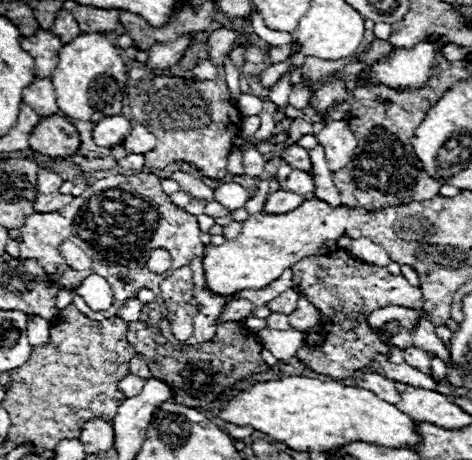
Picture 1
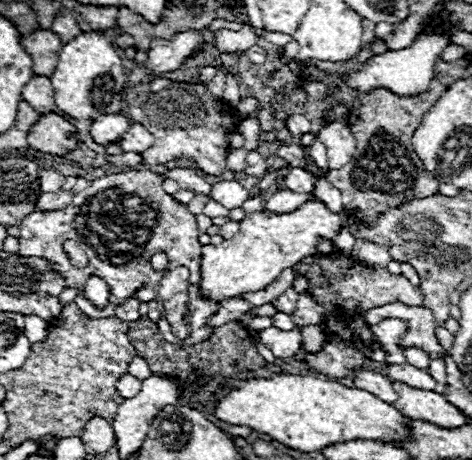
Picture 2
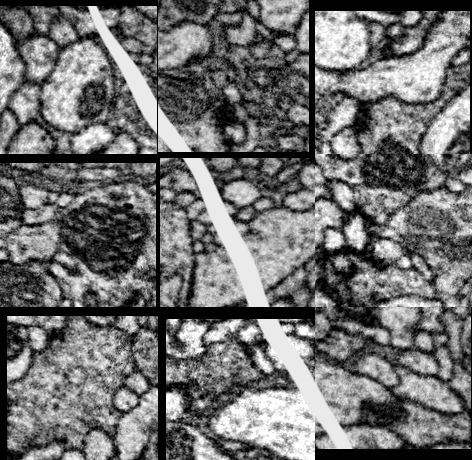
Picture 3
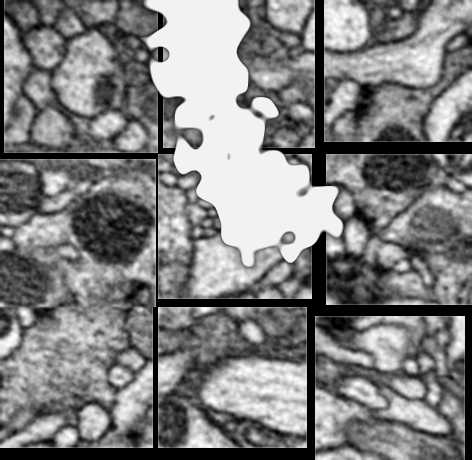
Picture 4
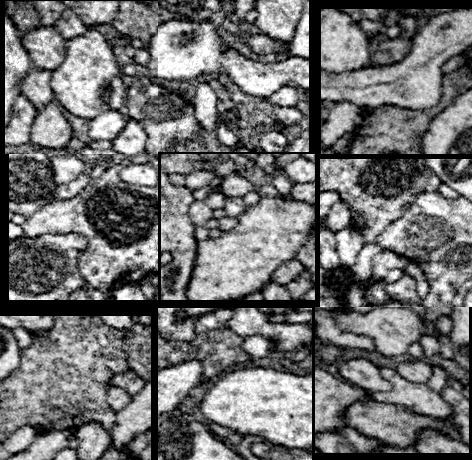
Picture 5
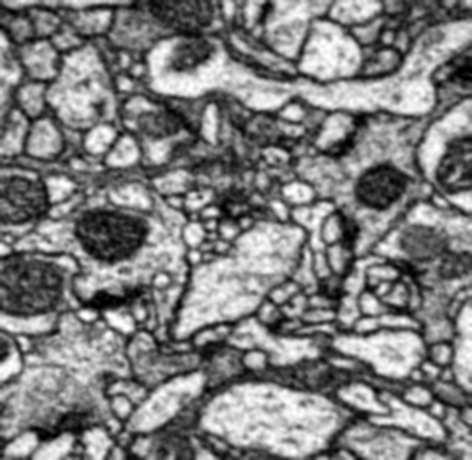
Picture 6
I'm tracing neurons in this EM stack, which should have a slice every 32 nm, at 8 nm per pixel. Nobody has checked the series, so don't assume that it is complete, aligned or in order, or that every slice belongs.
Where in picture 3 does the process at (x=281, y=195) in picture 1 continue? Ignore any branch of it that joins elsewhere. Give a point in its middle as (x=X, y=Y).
(x=302, y=200)

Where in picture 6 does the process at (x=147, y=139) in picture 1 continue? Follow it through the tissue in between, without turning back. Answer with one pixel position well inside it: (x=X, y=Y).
(x=127, y=154)

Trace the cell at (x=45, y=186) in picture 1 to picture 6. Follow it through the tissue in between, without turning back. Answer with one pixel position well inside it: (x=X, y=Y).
(x=59, y=188)

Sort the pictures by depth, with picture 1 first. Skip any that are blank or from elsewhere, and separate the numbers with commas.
1, 2, 3, 4, 5, 6

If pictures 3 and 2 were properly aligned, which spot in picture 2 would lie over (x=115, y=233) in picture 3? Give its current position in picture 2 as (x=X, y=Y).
(x=126, y=220)

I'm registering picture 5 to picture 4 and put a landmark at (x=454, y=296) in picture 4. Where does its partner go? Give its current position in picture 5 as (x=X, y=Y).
(x=448, y=303)

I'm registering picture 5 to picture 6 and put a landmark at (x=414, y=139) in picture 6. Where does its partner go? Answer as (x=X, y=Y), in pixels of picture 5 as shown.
(x=421, y=131)

